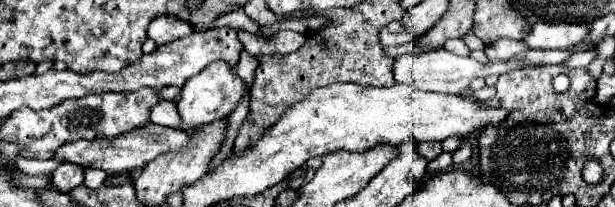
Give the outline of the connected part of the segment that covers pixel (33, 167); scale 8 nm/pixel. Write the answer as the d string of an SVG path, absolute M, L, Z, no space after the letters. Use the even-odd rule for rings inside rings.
M18 159L16 167L24 173L32 173L32 175L52 175L52 171L58 167L60 163L56 159L48 159L48 161L38 161L38 159Z

